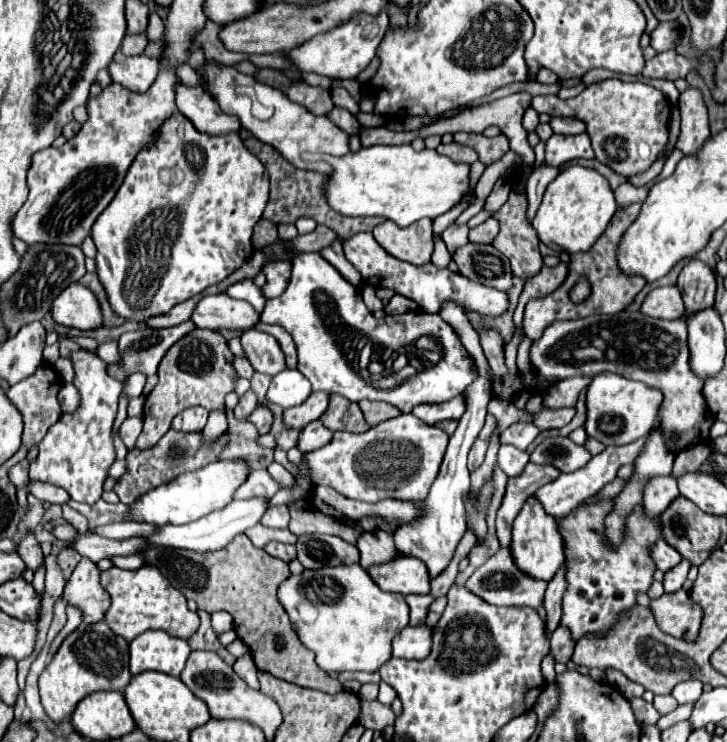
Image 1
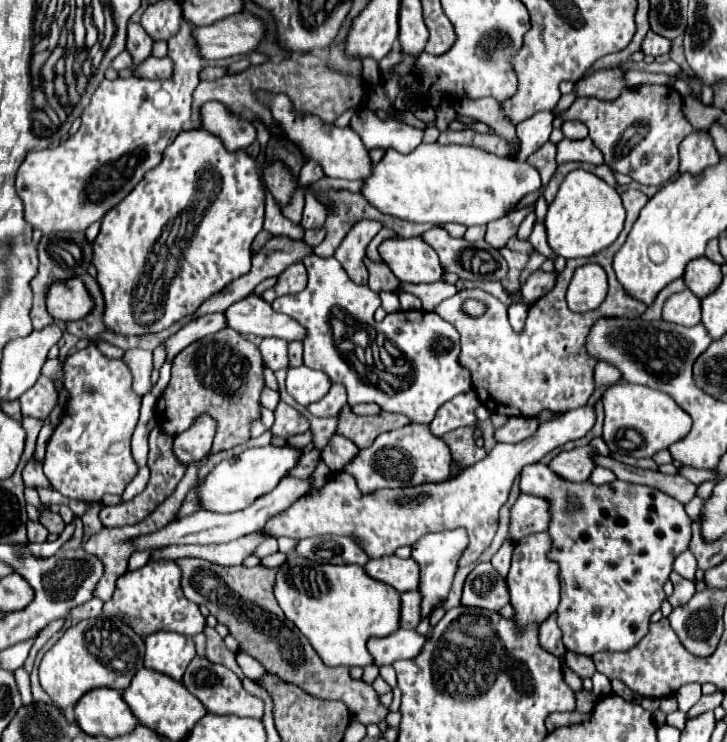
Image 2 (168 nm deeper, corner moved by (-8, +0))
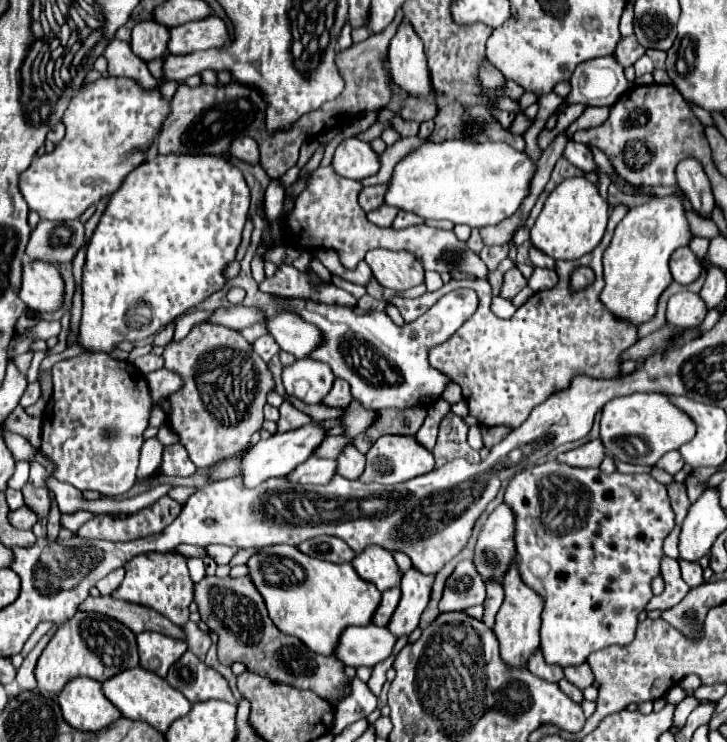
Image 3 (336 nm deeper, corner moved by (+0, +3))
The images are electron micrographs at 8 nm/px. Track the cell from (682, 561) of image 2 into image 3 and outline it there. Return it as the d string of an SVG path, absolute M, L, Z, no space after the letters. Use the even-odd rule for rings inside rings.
M680 562L680 570L682 570L682 578L686 580L686 584L690 588L696 588L700 584L704 584L704 576L702 576L702 566L696 562Z

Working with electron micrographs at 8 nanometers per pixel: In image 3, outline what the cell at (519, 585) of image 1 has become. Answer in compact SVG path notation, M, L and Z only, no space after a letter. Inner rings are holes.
M462 560L456 564L454 572L448 576L444 584L438 610L440 612L464 610L482 604L484 598L486 598L486 584L482 584L482 578L478 578L474 564L470 560Z

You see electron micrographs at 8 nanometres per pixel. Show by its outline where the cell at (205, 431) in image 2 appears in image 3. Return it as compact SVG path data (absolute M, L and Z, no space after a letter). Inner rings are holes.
M180 444L180 446L170 446L164 450L160 470L166 476L192 476L196 472L196 466L188 458L186 448Z

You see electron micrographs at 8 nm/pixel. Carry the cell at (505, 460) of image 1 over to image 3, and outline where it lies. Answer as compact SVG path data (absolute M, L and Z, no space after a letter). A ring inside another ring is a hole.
M554 460L554 462L544 462L544 464L538 464L538 466L532 466L528 470L522 470L520 474L516 474L506 488L504 504L508 504L512 508L512 514L514 514L514 540L516 540L514 564L520 572L522 582L544 598L542 628L540 628L540 638L542 638L540 650L542 650L542 656L544 656L546 664L556 664L560 668L580 666L596 650L608 648L612 644L624 646L628 642L632 642L634 634L636 634L636 626L638 626L638 614L644 610L646 602L654 596L652 588L650 588L650 582L652 582L654 576L660 574L660 560L664 558L664 552L662 552L664 538L674 528L674 512L670 508L666 486L656 482L650 474L620 474L620 472L606 474L598 468L574 468L574 466L568 466L568 464L562 464L562 462Z

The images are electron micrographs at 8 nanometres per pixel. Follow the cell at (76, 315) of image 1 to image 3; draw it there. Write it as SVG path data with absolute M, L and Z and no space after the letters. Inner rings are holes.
M34 260L22 266L22 284L20 298L22 302L40 314L54 312L62 308L64 282L54 264Z

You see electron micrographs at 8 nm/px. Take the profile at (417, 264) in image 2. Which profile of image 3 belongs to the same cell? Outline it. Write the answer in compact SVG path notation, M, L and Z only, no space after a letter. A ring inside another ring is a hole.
M378 248L370 250L364 260L378 284L394 292L404 292L424 282L422 266L418 266L418 260L410 258L410 254L394 254L392 250Z

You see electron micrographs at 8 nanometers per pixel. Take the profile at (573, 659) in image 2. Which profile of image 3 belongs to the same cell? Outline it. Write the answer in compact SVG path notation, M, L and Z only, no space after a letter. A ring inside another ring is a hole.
M588 664L570 666L570 670L564 670L564 674L566 674L566 680L572 682L580 690L592 686L592 682L594 682L594 674L592 674L592 670L590 670Z

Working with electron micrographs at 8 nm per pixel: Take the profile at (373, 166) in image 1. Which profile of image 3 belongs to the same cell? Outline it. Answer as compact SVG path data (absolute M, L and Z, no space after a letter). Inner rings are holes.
M430 142L396 164L384 200L426 220L452 220L454 224L484 228L510 218L520 208L522 198L530 194L534 172L536 164L528 154L510 148L506 142Z

